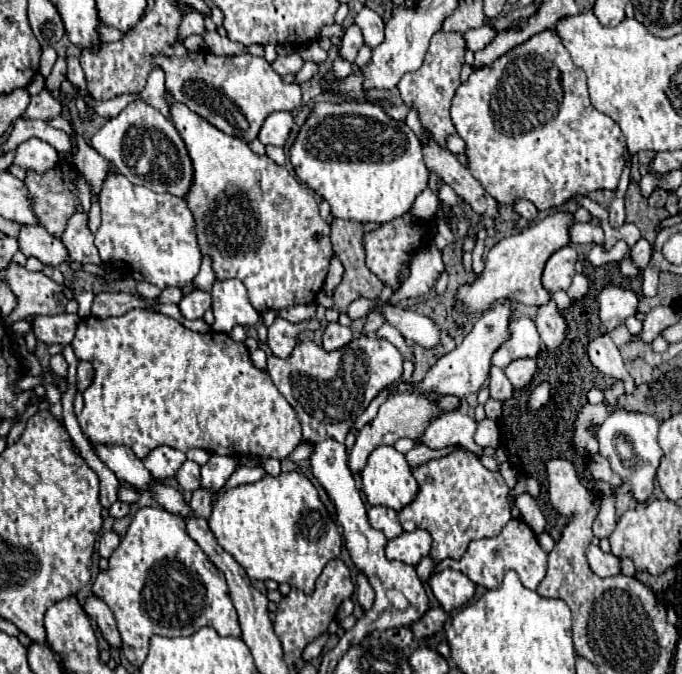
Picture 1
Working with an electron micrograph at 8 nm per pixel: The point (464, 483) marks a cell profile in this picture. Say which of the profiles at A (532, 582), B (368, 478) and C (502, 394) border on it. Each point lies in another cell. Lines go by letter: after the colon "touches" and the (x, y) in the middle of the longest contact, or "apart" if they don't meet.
A: touches (474, 540)
B: touches (417, 491)
C: apart

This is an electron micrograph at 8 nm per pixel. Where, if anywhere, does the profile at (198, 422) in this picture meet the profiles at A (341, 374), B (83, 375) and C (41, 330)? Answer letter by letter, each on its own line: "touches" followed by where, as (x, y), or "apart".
A: touches (287, 402)
B: touches (93, 372)
C: touches (75, 331)

